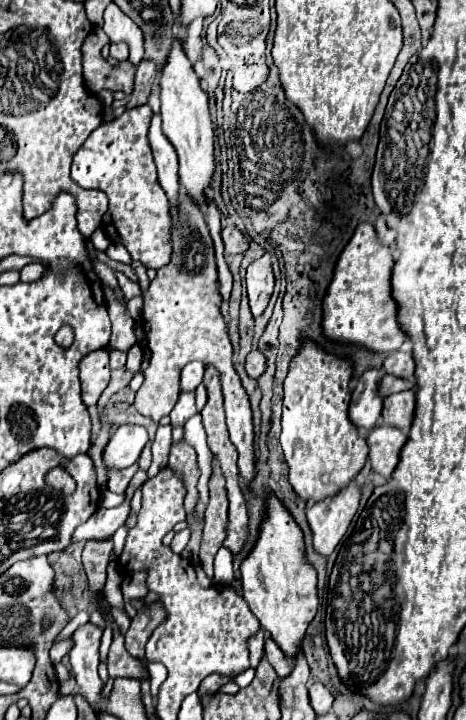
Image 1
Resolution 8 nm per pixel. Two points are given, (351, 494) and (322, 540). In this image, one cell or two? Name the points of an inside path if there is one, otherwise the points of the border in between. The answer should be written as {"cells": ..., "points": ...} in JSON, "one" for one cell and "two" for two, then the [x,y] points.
{"cells":"one","points":[[323,530]]}

